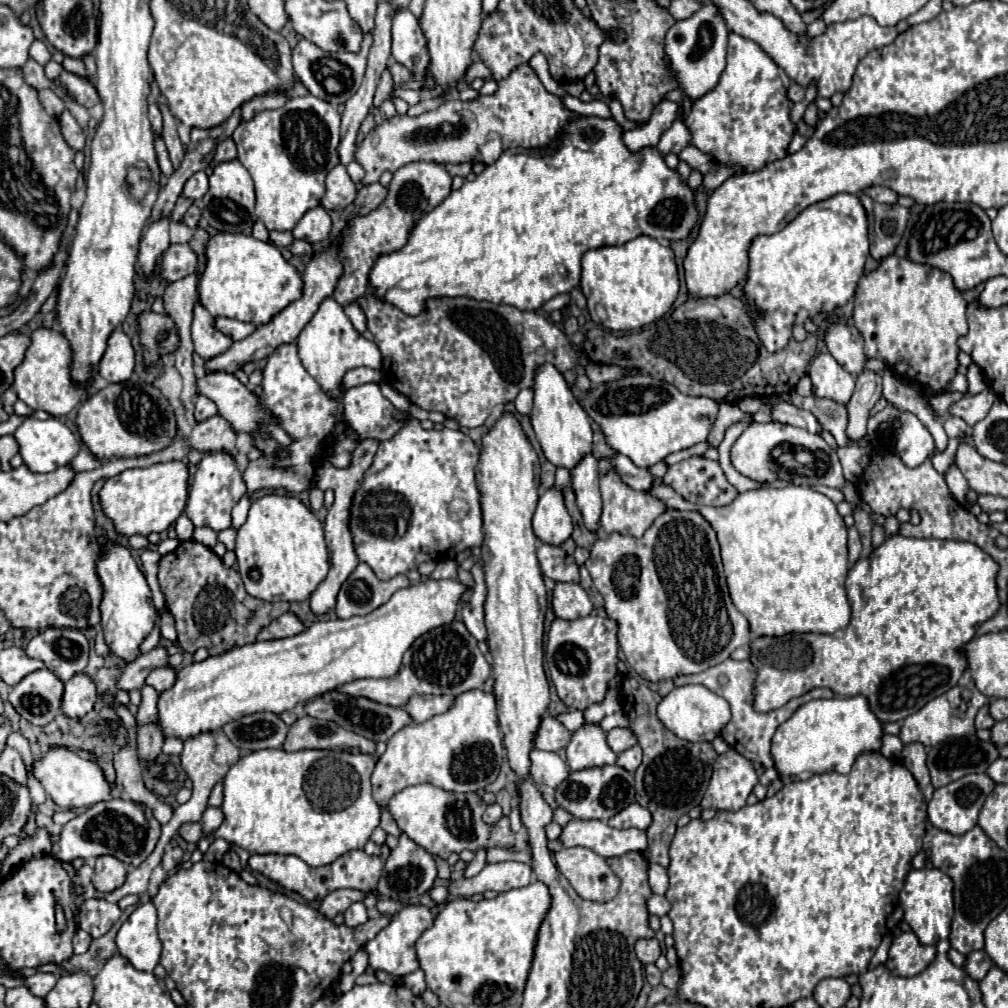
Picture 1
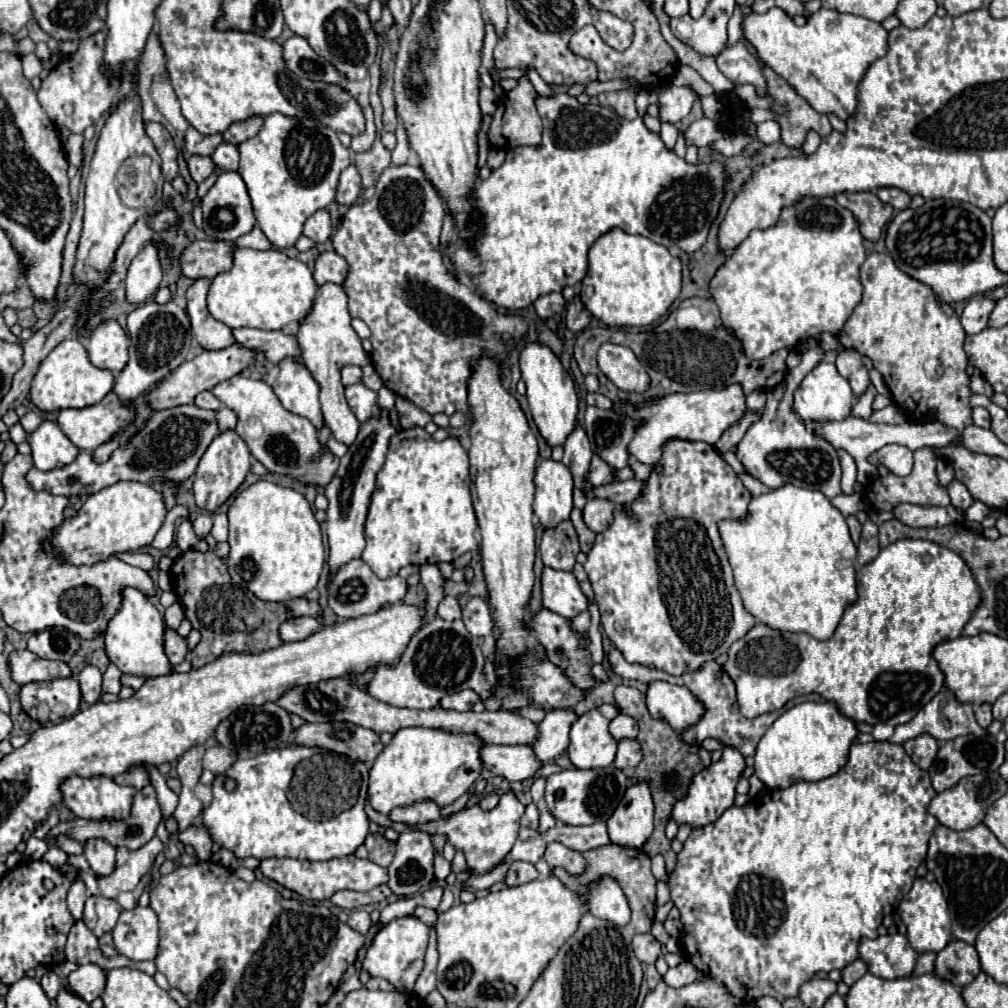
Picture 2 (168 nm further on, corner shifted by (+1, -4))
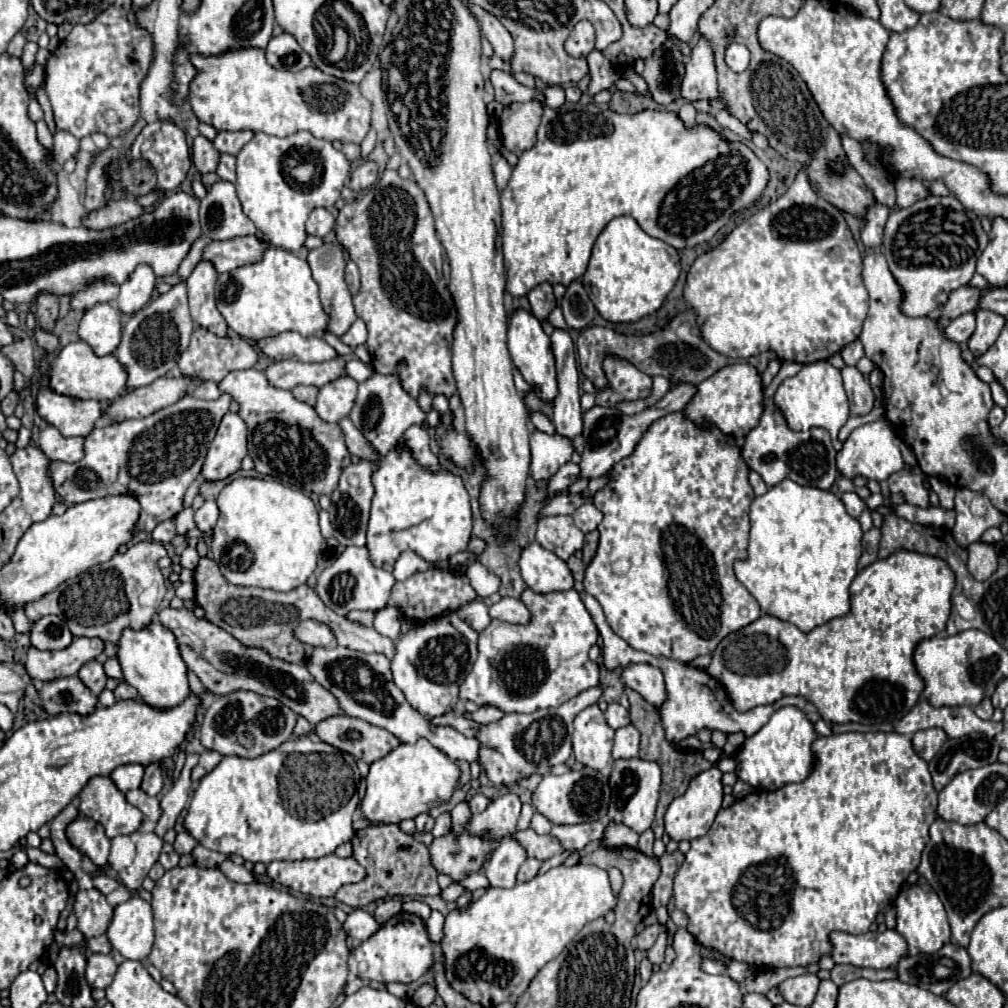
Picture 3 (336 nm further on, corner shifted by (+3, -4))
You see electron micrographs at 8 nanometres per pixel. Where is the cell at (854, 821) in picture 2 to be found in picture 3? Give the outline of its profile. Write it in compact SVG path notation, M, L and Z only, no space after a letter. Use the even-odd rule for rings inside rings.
M845 732L827 738L821 736L813 744L813 752L815 768L807 780L785 784L783 788L773 792L751 792L749 796L735 800L733 806L721 808L709 832L691 842L691 848L685 854L685 862L675 876L675 908L687 914L687 930L695 936L695 940L705 948L717 950L731 960L747 962L759 970L771 970L779 966L809 966L813 962L819 962L821 956L829 956L829 952L833 952L833 944L829 944L829 932L869 932L869 926L875 922L881 906L897 898L907 876L917 870L921 852L929 842L929 826L937 820L937 792L933 788L927 762L915 754L907 736L901 736L897 732Z

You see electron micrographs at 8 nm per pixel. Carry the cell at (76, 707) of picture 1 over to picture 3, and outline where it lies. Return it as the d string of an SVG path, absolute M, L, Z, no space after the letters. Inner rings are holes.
M97 660L87 662L87 664L79 670L77 676L81 678L81 682L83 682L95 696L101 694L101 690L105 688L105 682L107 682L107 676L105 676L105 672L103 672L103 666L101 666Z

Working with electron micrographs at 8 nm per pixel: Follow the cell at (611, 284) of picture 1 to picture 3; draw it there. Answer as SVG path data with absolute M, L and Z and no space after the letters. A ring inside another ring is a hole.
M619 216L613 218L595 240L591 262L581 282L605 320L637 322L661 308L679 274L679 254L673 246L645 234L631 216Z

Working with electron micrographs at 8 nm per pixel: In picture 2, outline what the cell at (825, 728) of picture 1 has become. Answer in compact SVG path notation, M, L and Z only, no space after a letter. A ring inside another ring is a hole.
M803 702L783 712L765 736L759 740L755 750L755 776L769 788L787 788L799 780L817 782L839 772L847 760L849 746L857 736L855 722L839 714L831 702Z

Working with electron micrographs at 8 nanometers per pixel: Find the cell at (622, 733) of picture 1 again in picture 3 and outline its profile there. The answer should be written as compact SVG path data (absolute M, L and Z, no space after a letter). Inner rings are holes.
M609 704L607 712L605 712L605 718L607 718L607 724L609 724L613 730L623 728L625 724L631 724L629 712L627 712L623 706L619 706L619 704Z

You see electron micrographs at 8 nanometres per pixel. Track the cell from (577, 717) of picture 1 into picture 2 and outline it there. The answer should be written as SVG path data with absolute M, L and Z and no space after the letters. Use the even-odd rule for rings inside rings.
M525 706L525 708L513 710L513 714L523 716L523 718L527 718L527 720L531 720L531 722L539 722L539 720L543 720L545 710L543 710L543 708L537 708L537 706Z

